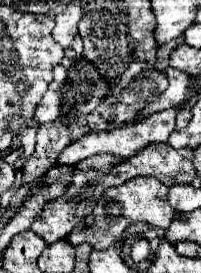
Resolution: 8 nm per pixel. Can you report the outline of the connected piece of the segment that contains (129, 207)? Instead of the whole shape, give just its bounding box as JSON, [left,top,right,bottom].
[68,177,174,251]

